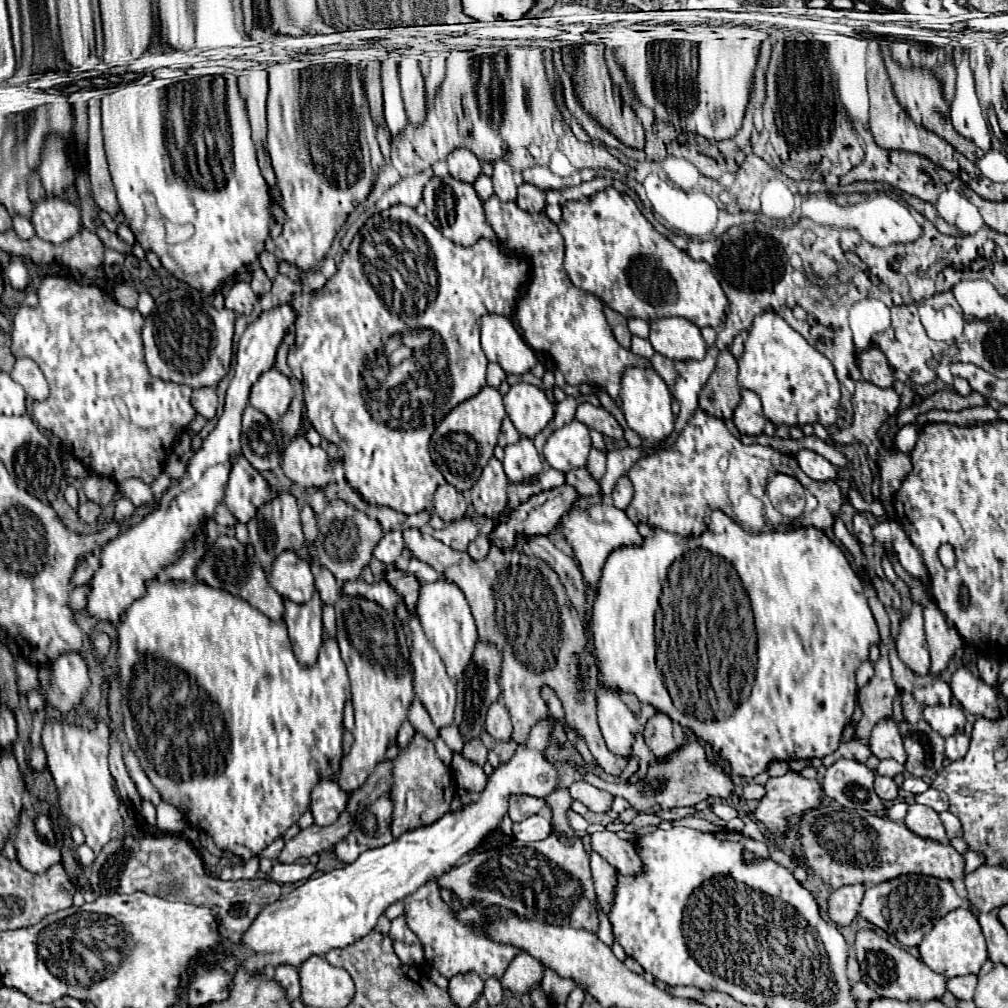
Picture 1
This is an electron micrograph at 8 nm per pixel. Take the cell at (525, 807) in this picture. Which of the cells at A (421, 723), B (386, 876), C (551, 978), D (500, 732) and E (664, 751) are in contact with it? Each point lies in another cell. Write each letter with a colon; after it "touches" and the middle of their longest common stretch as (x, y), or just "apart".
A: apart
B: touches (521, 794)
C: apart
D: apart
E: apart

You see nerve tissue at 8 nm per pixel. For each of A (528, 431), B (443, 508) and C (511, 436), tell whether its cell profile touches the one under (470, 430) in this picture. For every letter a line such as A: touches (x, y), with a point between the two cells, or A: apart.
A: touches (504, 405)
B: touches (454, 486)
C: touches (500, 429)

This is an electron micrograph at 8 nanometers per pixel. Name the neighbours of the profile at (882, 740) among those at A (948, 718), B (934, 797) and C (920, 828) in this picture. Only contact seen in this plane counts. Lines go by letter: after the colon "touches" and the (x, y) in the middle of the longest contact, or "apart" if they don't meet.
A: apart
B: apart
C: apart

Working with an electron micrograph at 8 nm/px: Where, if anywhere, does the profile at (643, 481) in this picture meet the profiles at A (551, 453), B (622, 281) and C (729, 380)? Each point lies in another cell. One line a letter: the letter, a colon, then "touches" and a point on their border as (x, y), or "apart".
A: apart
B: apart
C: touches (710, 415)

